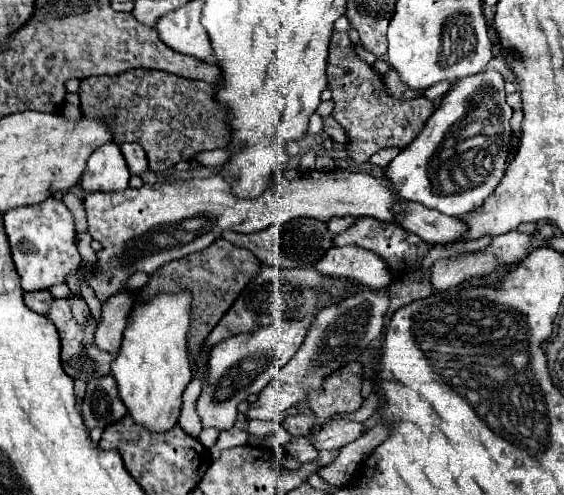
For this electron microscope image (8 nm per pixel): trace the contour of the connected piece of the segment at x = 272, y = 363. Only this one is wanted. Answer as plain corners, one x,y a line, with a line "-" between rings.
311,316
309,320
291,320
291,322
281,320
281,322
275,322
267,328
257,328
251,334
231,336
227,340
221,340
219,344
215,344
211,348
211,358
209,358
209,376
207,376
203,392
201,392
201,396
197,400
197,406
195,406
203,428
217,428
219,432
233,428
233,424
237,420
237,406
241,402
245,402
249,398
249,394
259,394
279,374
281,366
287,364
293,358
293,354
299,350
301,342
307,334
307,328
311,326
311,322
314,322
315,317

